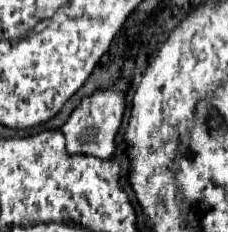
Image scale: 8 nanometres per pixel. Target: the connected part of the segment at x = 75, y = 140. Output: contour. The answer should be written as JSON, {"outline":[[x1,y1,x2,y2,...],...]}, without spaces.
{"outline":[[118,81,110,89,104,89,90,97,84,97,82,103,72,111,70,119,62,127,62,133,66,137,66,151,70,155,92,155,98,159,110,159,114,155,114,137,116,137,122,117,124,117,126,87,128,87,128,83]]}

